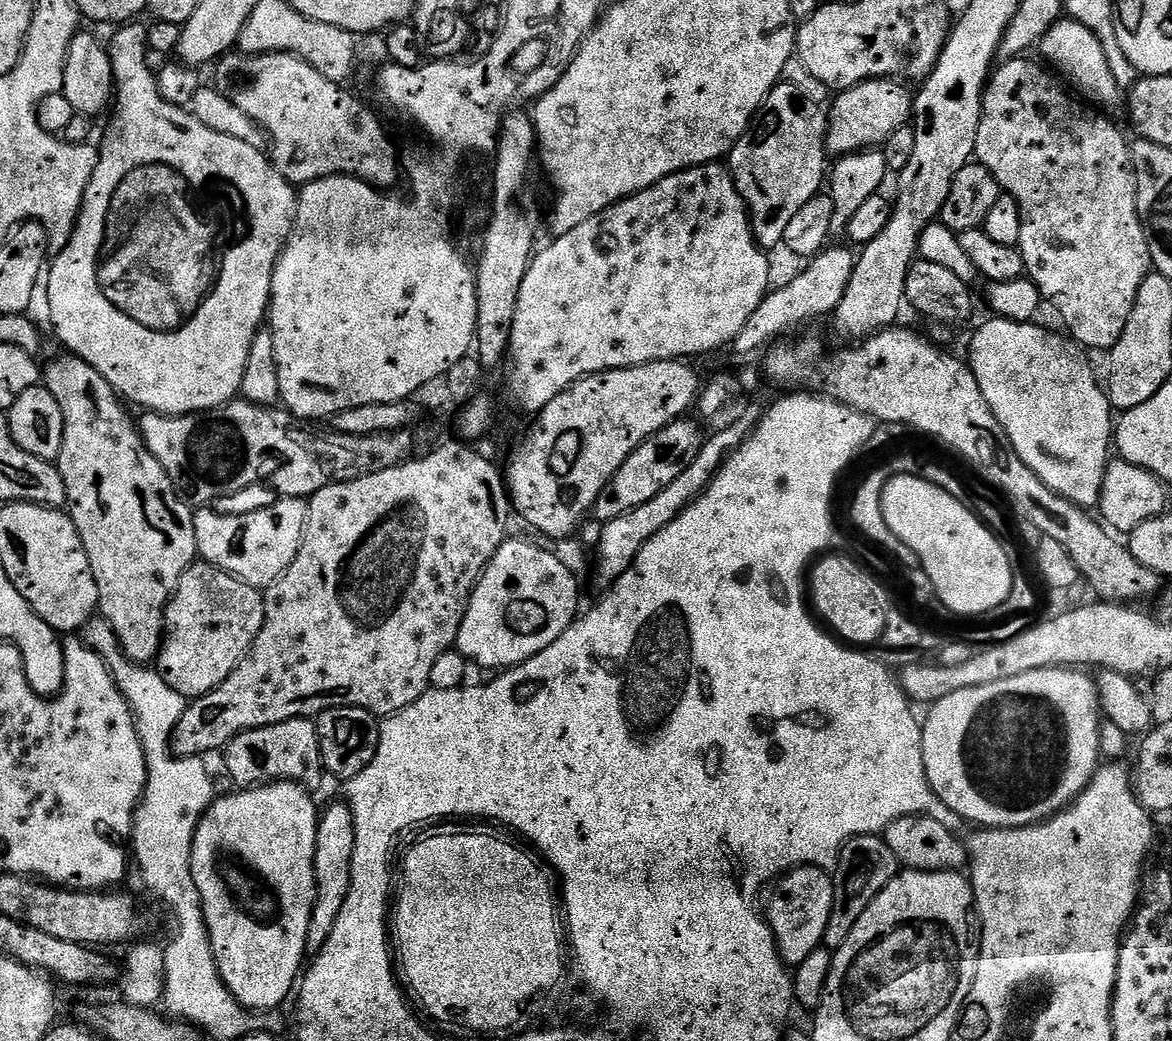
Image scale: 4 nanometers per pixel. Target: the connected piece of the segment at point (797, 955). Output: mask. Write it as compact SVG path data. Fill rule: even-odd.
M799 866L791 869L779 881L780 893L773 898L769 908L767 905L768 925L772 927L780 956L789 966L802 963L814 949L823 945L836 893L836 885L832 883L831 875L824 871L820 866Z

